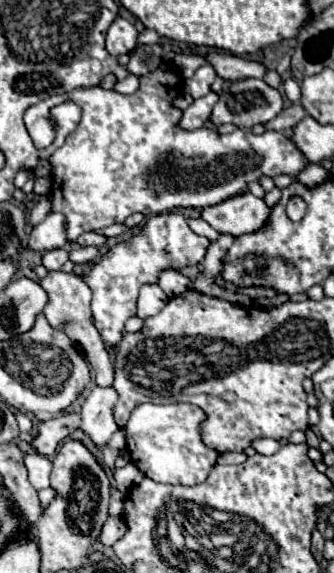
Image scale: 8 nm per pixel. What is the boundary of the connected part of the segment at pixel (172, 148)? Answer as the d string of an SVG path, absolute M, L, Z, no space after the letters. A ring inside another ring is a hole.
M159 67L151 75L141 77L141 85L133 95L121 95L117 91L107 91L101 87L75 89L71 93L53 95L25 111L25 117L23 117L25 127L35 147L43 149L55 139L55 126L50 116L51 109L59 103L65 103L67 99L71 99L83 109L83 119L77 131L73 131L67 137L65 145L57 149L49 159L53 165L55 181L57 181L53 183L53 191L51 191L53 193L51 209L61 211L67 217L67 239L69 241L75 241L85 231L103 229L113 223L123 223L133 213L157 215L157 213L165 213L177 207L197 207L197 209L209 207L231 195L245 191L245 185L249 181L259 181L261 175L275 177L279 173L285 173L285 175L295 177L299 171L303 171L309 165L305 155L297 151L297 145L281 131L265 131L263 135L255 135L249 129L235 129L229 135L219 135L213 129L197 129L193 135L191 131L179 129L177 121L179 121L181 111L171 105L175 95L179 94L179 85L182 85L182 80L177 71L173 71L171 67ZM163 155L171 155L171 159L159 163ZM151 173L159 177L159 183L151 181Z

